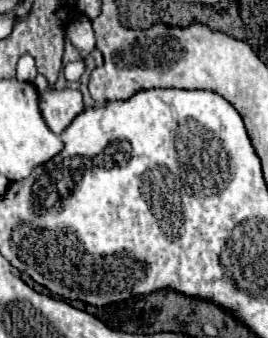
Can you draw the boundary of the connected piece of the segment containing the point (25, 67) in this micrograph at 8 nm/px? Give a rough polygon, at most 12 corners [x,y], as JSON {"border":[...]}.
{"border":[[28,53],[18,59],[16,79],[34,83],[36,65]]}

